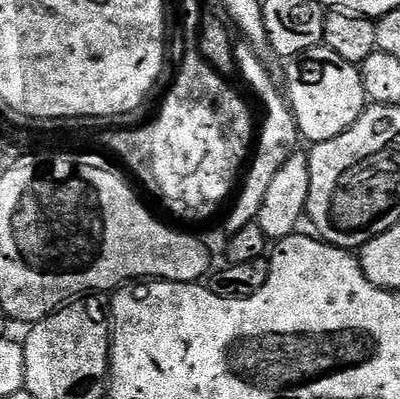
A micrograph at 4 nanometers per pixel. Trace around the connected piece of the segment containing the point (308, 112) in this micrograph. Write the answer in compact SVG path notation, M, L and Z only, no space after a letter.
M324 43L317 45L314 49L308 49L306 53L300 53L298 57L292 58L292 60L290 60L286 65L289 66L287 66L285 69L285 85L283 81L283 89L287 94L287 100L289 102L290 109L293 111L293 117L297 121L298 134L300 134L304 140L306 137L306 139L309 140L309 143L326 141L327 139L335 139L339 135L343 135L343 131L347 131L349 128L351 128L352 125L354 125L354 123L360 119L362 113L365 112L367 108L367 98L365 92L363 91L363 79L361 78L360 68L352 65L351 63L347 63L347 59L342 59L340 55L335 55L335 51L328 49Z

